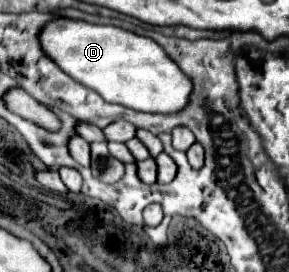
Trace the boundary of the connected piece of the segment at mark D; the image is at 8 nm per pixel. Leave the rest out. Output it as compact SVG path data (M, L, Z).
M54 18L38 34L44 54L58 64L62 72L82 86L98 92L106 102L122 104L132 110L172 114L186 106L190 80L150 38L138 36L118 26L90 24L72 18Z

